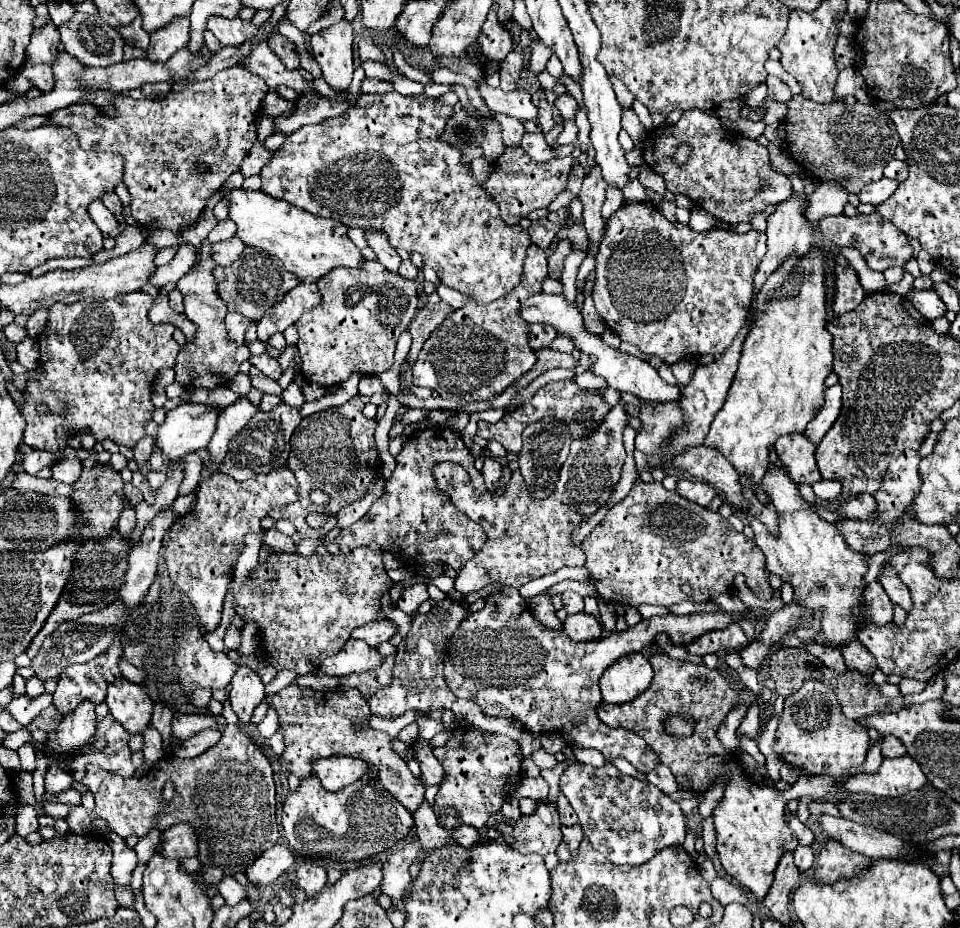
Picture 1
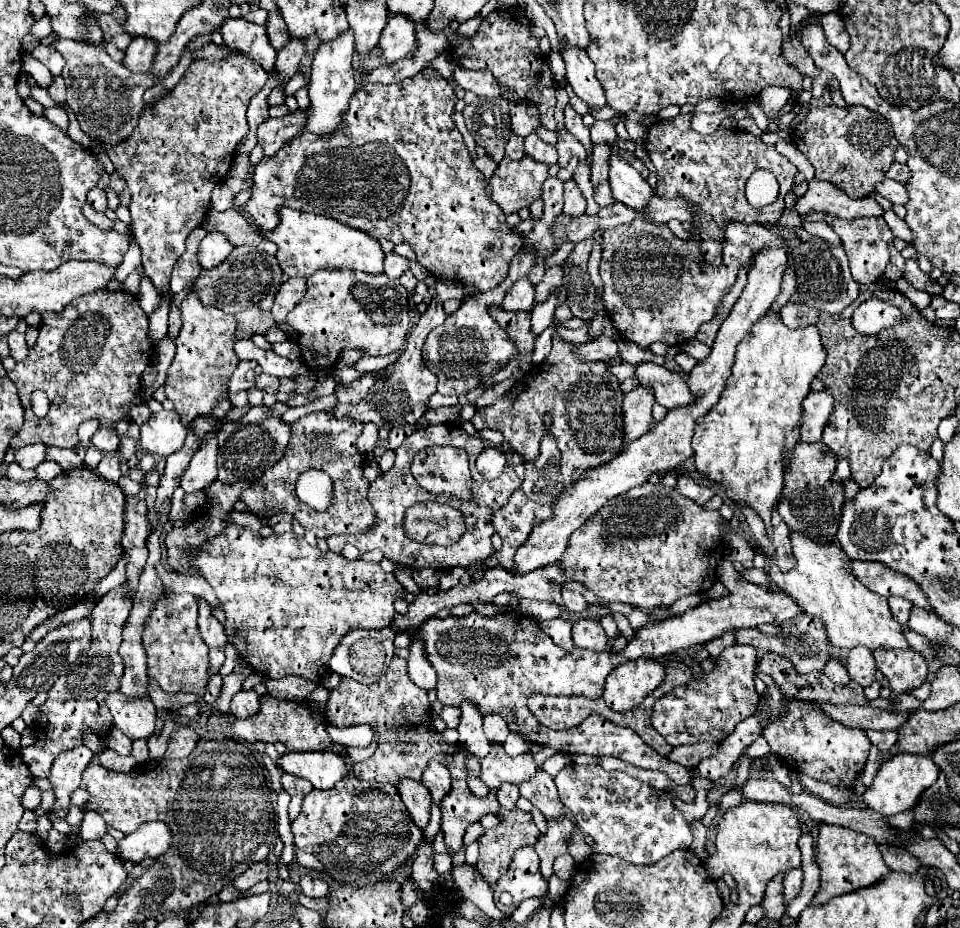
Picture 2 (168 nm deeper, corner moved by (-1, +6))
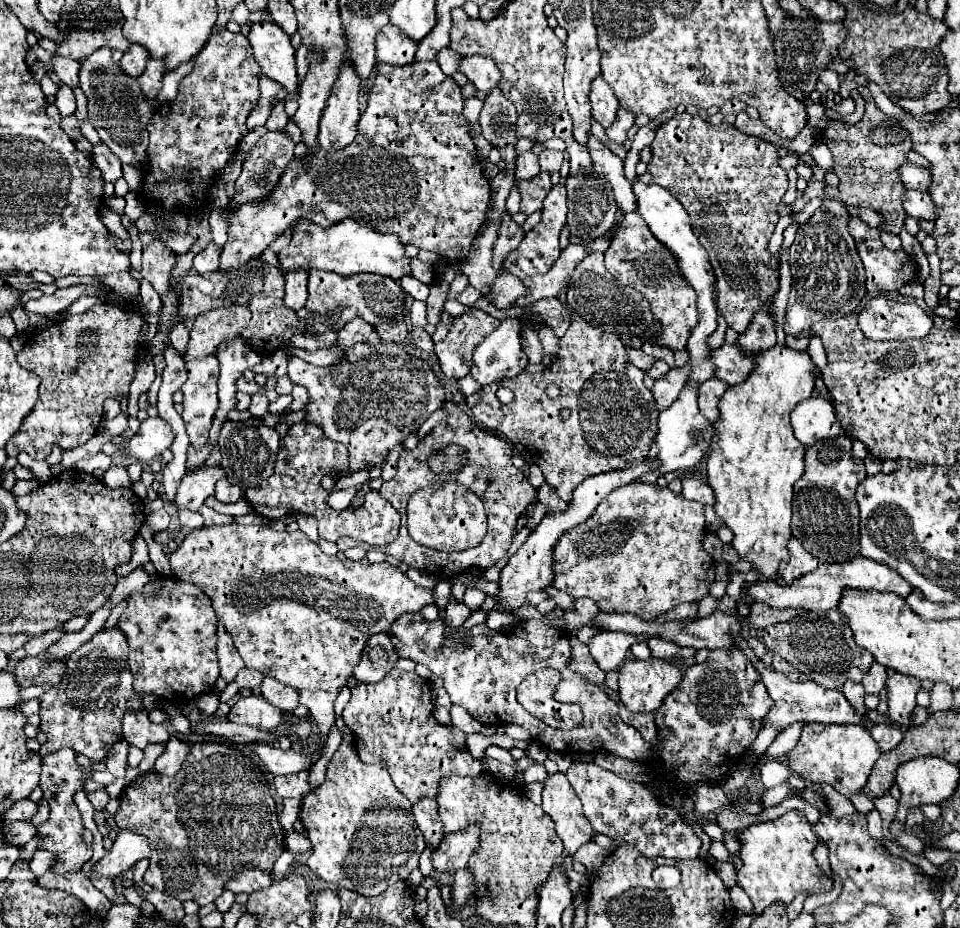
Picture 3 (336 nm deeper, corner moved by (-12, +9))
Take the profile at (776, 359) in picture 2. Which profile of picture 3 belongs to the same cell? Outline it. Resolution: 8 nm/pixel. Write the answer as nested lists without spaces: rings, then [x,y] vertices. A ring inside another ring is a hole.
[[[787,345],[761,349],[753,357],[753,371],[747,379],[739,385],[731,385],[723,393],[719,401],[719,419],[713,421],[715,435],[707,455],[707,483],[717,497],[715,511],[735,533],[731,545],[737,549],[739,557],[753,563],[765,579],[775,579],[781,559],[787,561],[789,557],[787,541],[791,537],[793,483],[805,471],[805,445],[797,441],[789,415],[799,401],[811,397],[815,389],[815,369],[817,365],[807,351],[795,351]]]

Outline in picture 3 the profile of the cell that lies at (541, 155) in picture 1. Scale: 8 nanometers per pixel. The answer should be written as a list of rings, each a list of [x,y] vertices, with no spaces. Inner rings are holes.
[[[543,149],[539,153],[539,165],[543,171],[559,171],[561,169],[561,163],[563,163],[563,153],[561,151],[553,151],[553,149]]]

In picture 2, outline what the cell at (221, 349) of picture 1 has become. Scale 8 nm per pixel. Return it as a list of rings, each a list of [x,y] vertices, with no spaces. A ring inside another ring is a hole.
[[[194,292],[186,294],[180,310],[182,328],[174,340],[176,356],[168,368],[166,398],[174,402],[174,410],[178,412],[180,420],[186,420],[184,424],[190,424],[196,416],[204,416],[214,410],[218,394],[224,394],[228,390],[228,380],[240,360],[234,354],[236,318],[232,314],[224,314],[216,308],[204,308]]]

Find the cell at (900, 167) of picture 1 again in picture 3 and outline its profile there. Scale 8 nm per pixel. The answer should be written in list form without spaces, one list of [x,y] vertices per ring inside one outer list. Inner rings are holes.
[[[909,161],[899,169],[899,177],[907,189],[915,189],[915,191],[927,191],[927,185],[931,183],[929,169],[913,165]]]

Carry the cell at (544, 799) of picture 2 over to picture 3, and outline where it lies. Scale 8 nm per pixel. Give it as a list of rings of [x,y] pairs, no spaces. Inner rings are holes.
[[[553,773],[543,783],[543,809],[555,821],[559,839],[567,853],[575,853],[591,841],[593,829],[581,811],[581,801],[575,797],[565,773]]]

